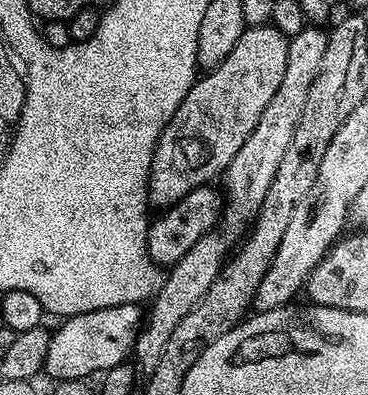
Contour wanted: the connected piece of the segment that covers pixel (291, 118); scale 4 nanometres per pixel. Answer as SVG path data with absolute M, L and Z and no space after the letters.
M311 24L305 25L298 36L288 39L286 72L282 75L282 84L278 84L278 92L274 92L270 104L266 104L266 109L262 111L258 124L254 124L254 132L246 136L246 144L238 148L234 160L230 160L223 172L222 213L218 225L203 234L190 248L190 252L186 252L186 256L179 258L170 267L164 275L162 288L147 307L149 310L146 310L146 321L134 347L134 362L136 358L135 365L141 371L144 369L144 372L151 372L154 364L158 364L158 356L162 356L166 343L174 333L174 328L178 328L182 316L187 316L191 310L198 308L202 296L210 292L210 284L214 284L214 280L224 269L230 251L245 237L246 231L255 222L256 213L262 208L262 200L266 200L266 192L270 192L274 172L278 172L278 164L282 164L282 156L286 156L286 148L294 136L294 128L298 128L298 120L302 120L302 108L306 108L306 96L310 96L310 84L314 84L314 76L318 76L318 68L322 68L322 55L326 53L327 43L328 30Z

